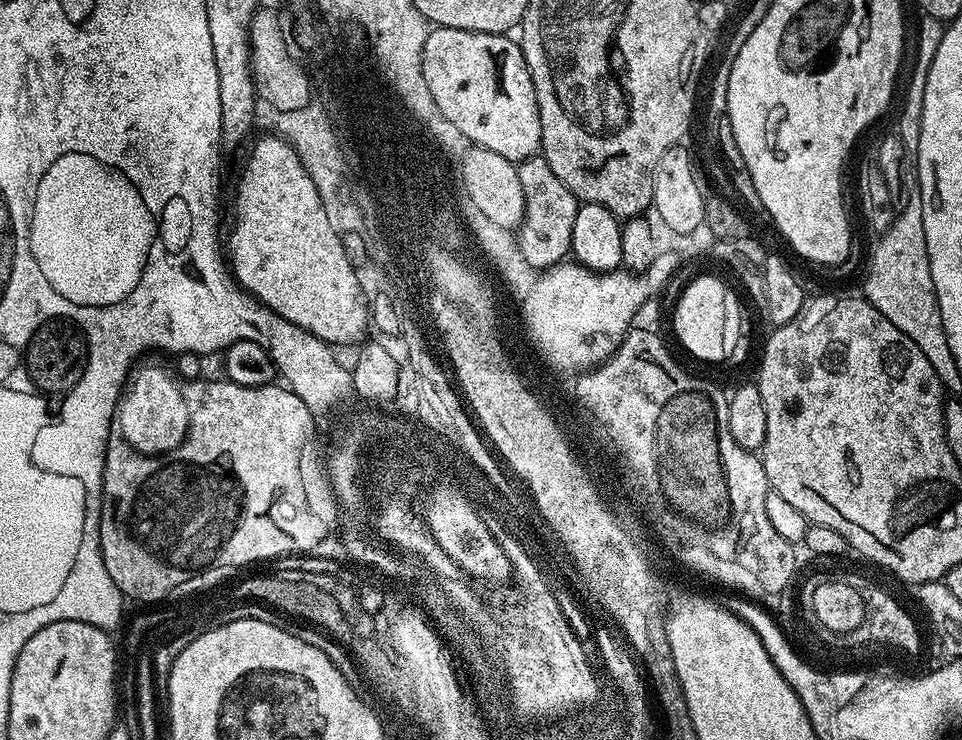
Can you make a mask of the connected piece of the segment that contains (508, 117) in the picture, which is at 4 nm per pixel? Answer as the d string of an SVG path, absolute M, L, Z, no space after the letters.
M449 28L446 32L430 32L426 38L428 65L423 72L438 109L463 134L465 141L488 148L513 162L529 161L541 151L542 126L538 91L532 85L532 72L524 52L508 34L467 32Z

